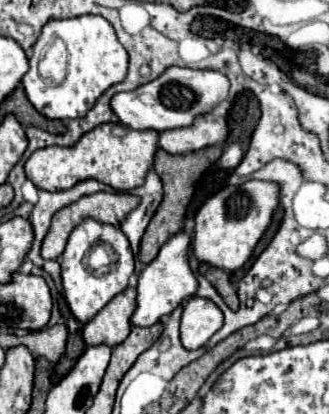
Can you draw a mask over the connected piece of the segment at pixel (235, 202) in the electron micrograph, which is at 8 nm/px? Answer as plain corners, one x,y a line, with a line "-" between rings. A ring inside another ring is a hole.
247,181
243,185
227,185
209,197
195,215
195,235
191,241
193,255
213,267
235,271
243,267
257,241
271,223
271,215
279,205
279,185
271,181

